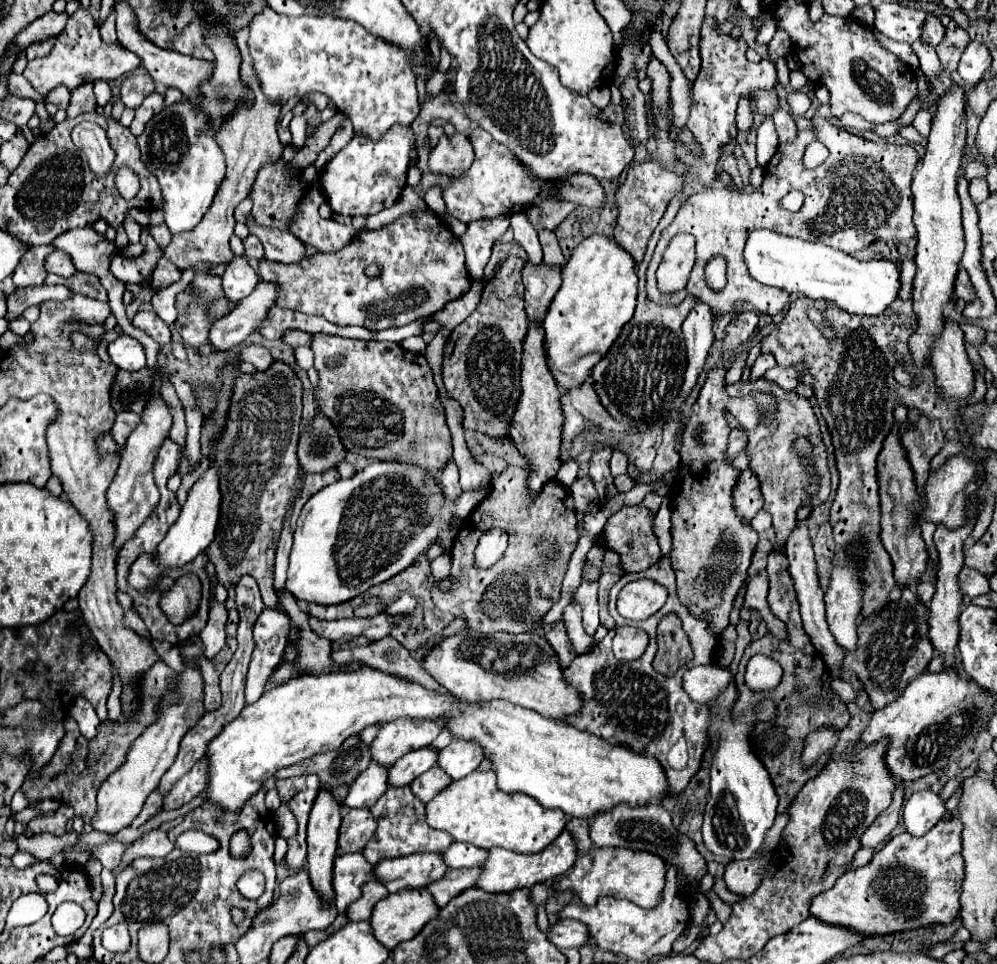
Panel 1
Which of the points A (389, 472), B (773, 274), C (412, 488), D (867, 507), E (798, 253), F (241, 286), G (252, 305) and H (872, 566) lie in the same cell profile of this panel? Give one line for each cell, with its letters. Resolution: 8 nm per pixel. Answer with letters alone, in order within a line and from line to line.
A C
B E
D H
F
G

